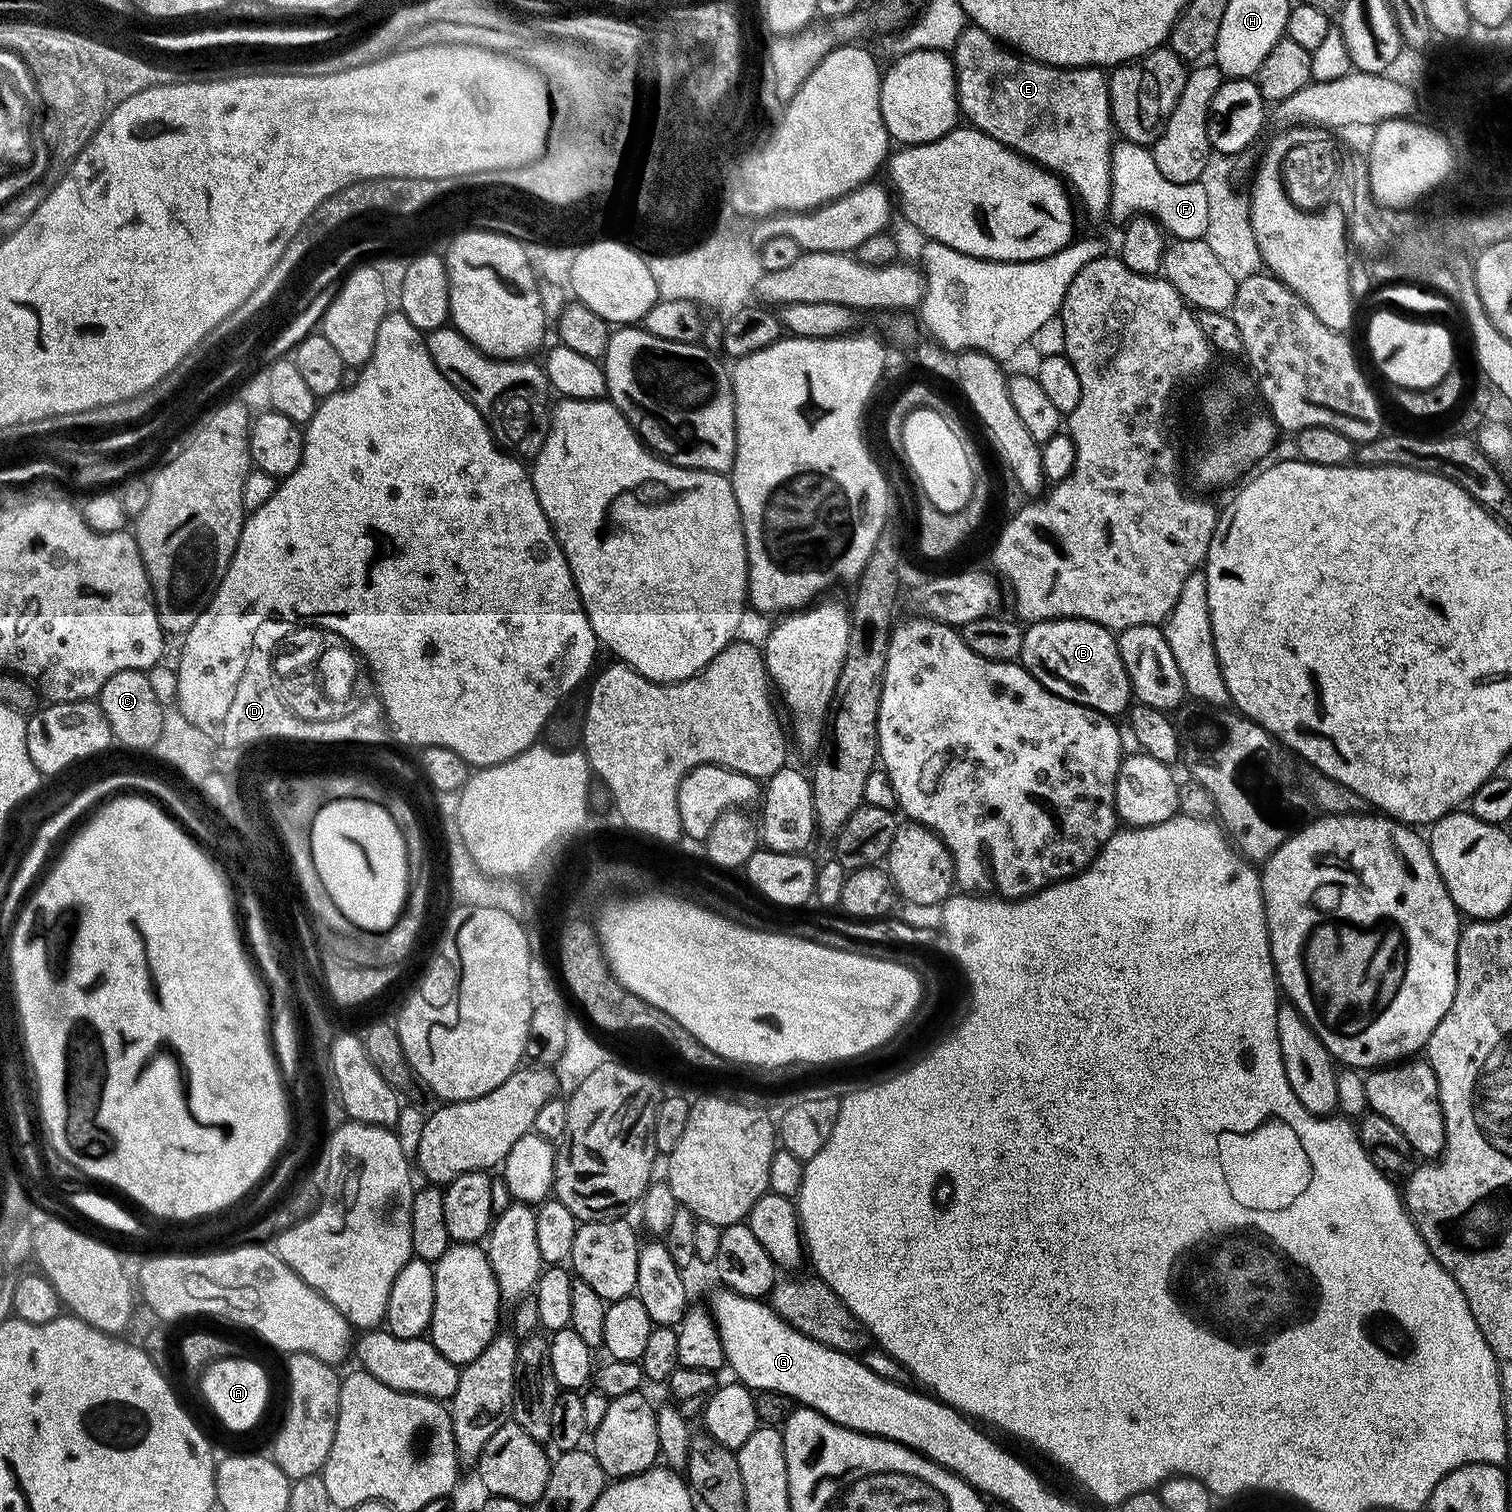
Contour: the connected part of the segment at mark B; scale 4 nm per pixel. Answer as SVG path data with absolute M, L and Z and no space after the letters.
M1038 620L1024 628L1024 641L1019 663L1046 690L1058 694L1075 704L1093 708L1104 716L1113 718L1127 713L1133 703L1132 687L1122 662L1117 637L1111 631L1089 620Z

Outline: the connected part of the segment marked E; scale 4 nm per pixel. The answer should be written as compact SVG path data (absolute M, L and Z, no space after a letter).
M975 26L964 29L950 55L956 67L956 96L960 100L963 119L1019 156L1055 172L1070 189L1079 207L1081 204L1092 216L1104 216L1111 202L1111 156L1114 145L1109 77L1099 67L1058 68L1054 64L1044 64L1017 54L995 36Z

